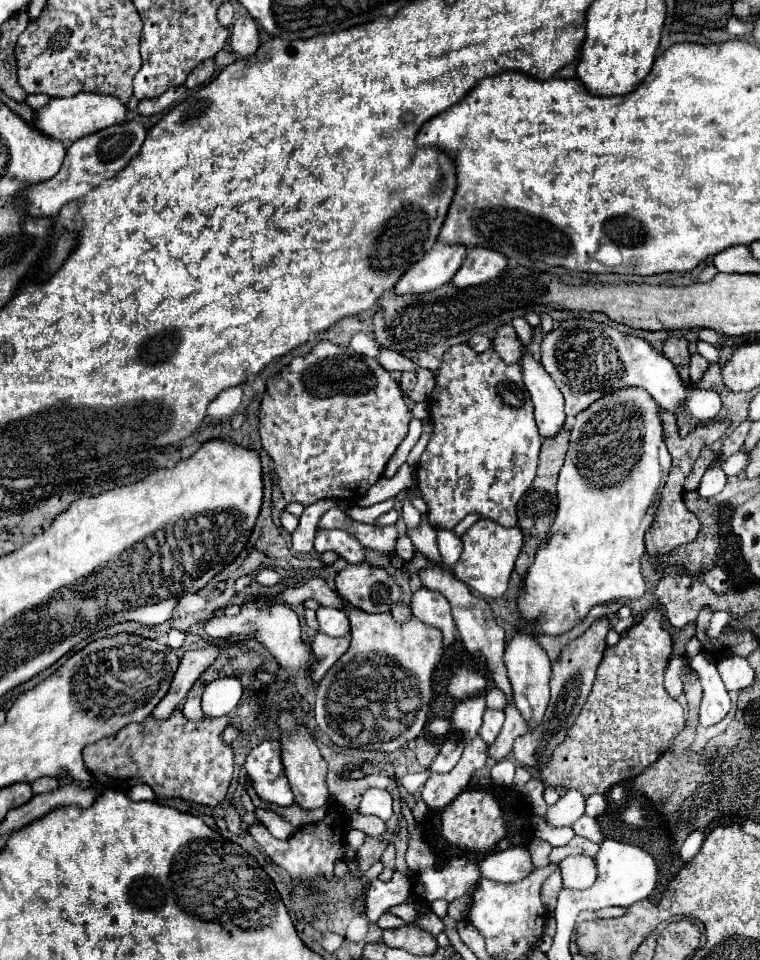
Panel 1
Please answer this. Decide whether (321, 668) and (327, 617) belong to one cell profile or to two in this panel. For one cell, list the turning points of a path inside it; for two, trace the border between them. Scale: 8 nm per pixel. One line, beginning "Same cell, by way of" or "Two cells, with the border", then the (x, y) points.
Two cells, with the border (319, 631), (331, 637), (342, 637), (350, 633)

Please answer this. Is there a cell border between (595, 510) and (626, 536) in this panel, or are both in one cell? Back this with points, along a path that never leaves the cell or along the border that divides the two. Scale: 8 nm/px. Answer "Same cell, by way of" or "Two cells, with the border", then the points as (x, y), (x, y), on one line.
Same cell, by way of (612, 520)

